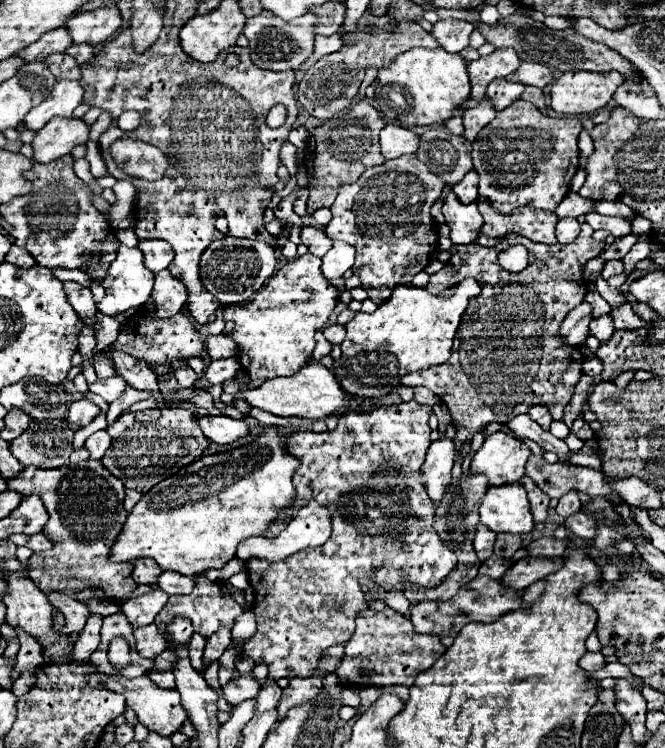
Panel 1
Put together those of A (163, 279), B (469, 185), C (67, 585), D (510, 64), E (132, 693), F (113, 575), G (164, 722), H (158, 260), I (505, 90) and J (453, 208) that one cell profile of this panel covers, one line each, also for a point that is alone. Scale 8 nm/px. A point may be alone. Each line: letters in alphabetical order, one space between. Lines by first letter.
A
B
C F
D
E G
H
I
J

